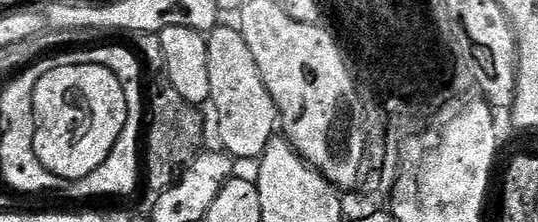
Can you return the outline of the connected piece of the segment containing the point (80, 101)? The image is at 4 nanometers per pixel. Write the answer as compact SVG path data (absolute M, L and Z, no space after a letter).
M99 61L85 65L65 65L45 73L45 77L37 81L37 89L33 93L33 109L36 122L33 149L37 153L37 161L59 181L77 180L93 173L109 157L114 142L126 126L125 89L111 68Z

